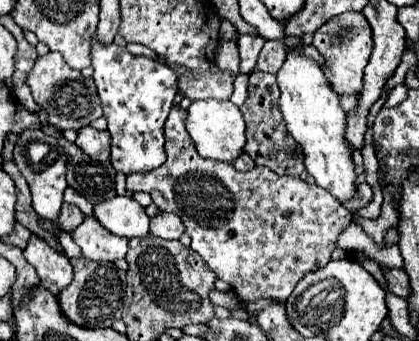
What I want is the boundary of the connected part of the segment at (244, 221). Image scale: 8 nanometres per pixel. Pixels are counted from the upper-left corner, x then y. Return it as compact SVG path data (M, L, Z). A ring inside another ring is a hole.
M174 103L164 127L166 163L146 173L128 173L126 189L146 191L152 195L152 201L160 211L176 213L192 239L190 247L206 261L216 277L224 279L244 301L258 301L264 297L286 301L306 273L326 267L340 233L352 223L352 213L338 199L326 193L326 189L308 185L300 177L276 175L266 167L254 167L250 173L238 173L230 163L216 163L198 157L198 151L186 131L186 117L188 111Z

